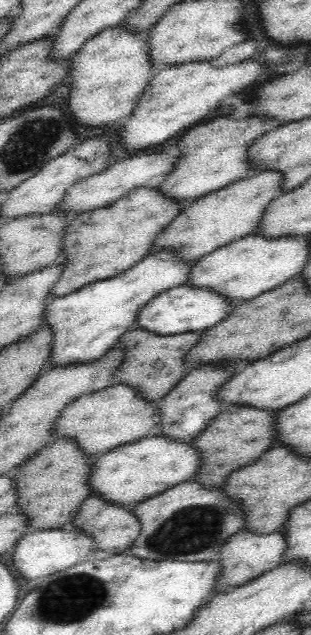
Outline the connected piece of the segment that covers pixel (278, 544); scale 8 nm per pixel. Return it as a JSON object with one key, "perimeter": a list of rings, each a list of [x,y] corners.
{"perimeter":[[[247,527],[239,530],[227,540],[227,544],[223,546],[223,550],[219,554],[221,576],[217,578],[216,594],[227,593],[229,590],[241,586],[264,572],[281,565],[287,548],[289,548],[289,543],[287,543],[287,537],[285,537],[283,529],[267,534],[256,533]]]}

